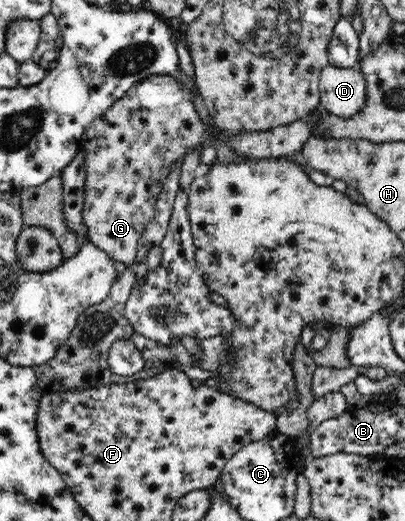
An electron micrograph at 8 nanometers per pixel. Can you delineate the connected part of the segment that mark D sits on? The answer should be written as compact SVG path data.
M328 65L320 73L319 84L320 105L340 119L362 113L368 103L366 78L357 67L342 69Z

